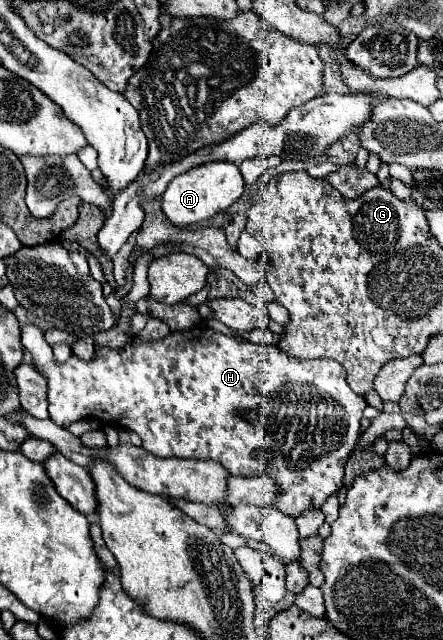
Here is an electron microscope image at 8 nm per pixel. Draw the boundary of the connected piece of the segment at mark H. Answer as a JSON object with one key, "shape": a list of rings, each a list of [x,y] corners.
{"shape":[[[27,322],[21,326],[21,342],[25,346],[27,352],[33,354],[33,362],[37,364],[37,368],[41,368],[41,372],[45,372],[47,380],[49,380],[49,414],[51,420],[55,424],[67,426],[71,422],[83,420],[83,418],[97,418],[105,424],[113,424],[119,428],[129,428],[133,432],[137,432],[143,440],[143,448],[155,456],[161,458],[201,458],[201,460],[215,460],[219,464],[223,464],[233,476],[259,476],[259,474],[267,474],[273,480],[279,482],[281,486],[281,500],[277,500],[275,508],[281,508],[281,512],[289,514],[291,518],[299,516],[301,512],[305,512],[309,506],[321,508],[321,504],[325,502],[325,498],[333,492],[339,492],[341,482],[343,482],[343,466],[351,454],[351,450],[357,444],[359,438],[359,420],[363,416],[363,410],[367,406],[365,398],[355,394],[349,384],[347,384],[347,376],[345,376],[345,368],[335,362],[335,360],[327,360],[327,358],[315,358],[315,360],[299,360],[299,358],[291,358],[285,352],[281,352],[277,346],[267,346],[267,344],[257,344],[251,340],[245,340],[241,336],[225,336],[219,332],[213,332],[207,326],[195,326],[183,332],[171,332],[165,340],[159,340],[157,344],[141,344],[139,338],[133,338],[133,342],[129,342],[123,348],[103,348],[103,346],[95,346],[95,358],[85,362],[77,356],[69,358],[65,364],[57,364],[53,360],[53,352],[51,346],[45,342],[43,330],[33,324]]]}

